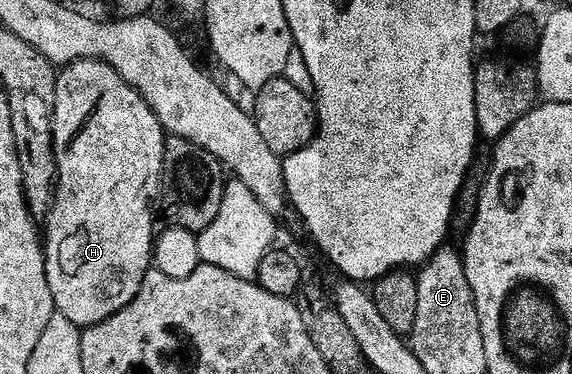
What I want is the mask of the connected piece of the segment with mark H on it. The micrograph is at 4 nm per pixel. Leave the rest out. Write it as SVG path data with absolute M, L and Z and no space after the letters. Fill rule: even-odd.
M91 60L91 61L88 61L88 62L74 62L74 63L73 63L73 64L72 64L72 65L70 65L70 66L68 66L68 67L65 67L65 69L63 69L63 70L62 70L62 71L61 71L61 73L59 73L59 74L58 74L58 87L57 87L57 88L56 88L56 96L55 96L55 97L54 97L54 155L55 155L55 156L56 156L56 164L57 164L57 165L58 165L58 180L57 180L57 183L56 183L56 189L55 189L55 191L54 191L54 206L53 206L53 207L52 207L52 208L51 208L51 210L50 210L50 212L49 212L49 215L48 215L48 217L47 217L47 218L46 218L46 219L45 219L45 222L44 222L44 225L46 225L46 230L45 230L45 226L44 226L44 253L45 253L45 256L46 256L46 275L47 275L47 276L48 276L48 288L49 288L49 289L50 289L50 291L51 291L51 292L52 292L52 300L53 300L53 301L54 301L54 309L55 309L55 311L57 311L57 313L60 313L60 314L62 314L62 315L63 315L63 316L65 316L65 318L67 318L67 319L68 319L68 320L72 320L72 324L76 324L76 325L77 325L77 326L78 326L78 327L79 327L79 328L91 328L91 327L93 327L93 326L99 326L99 325L101 325L101 323L102 323L102 322L107 322L107 321L109 321L109 319L110 319L110 318L111 318L111 317L113 317L113 315L114 315L114 314L119 314L119 313L121 313L121 311L122 311L122 310L123 310L123 309L125 309L125 307L126 307L126 306L128 306L128 305L130 305L130 304L132 304L132 300L133 300L133 299L134 299L134 298L135 298L135 297L136 297L136 296L137 296L137 294L138 294L138 293L139 293L139 292L140 292L140 288L141 288L141 287L142 287L142 285L143 285L143 284L144 284L144 280L145 280L145 279L146 279L146 273L147 273L147 272L149 272L149 270L150 270L150 269L151 269L151 268L152 268L152 255L153 255L153 253L154 253L154 243L155 243L155 241L156 241L156 229L155 229L155 230L154 230L154 206L155 206L155 210L156 210L156 203L157 203L157 202L158 202L158 201L159 201L159 198L160 198L160 195L161 195L161 192L162 192L162 165L163 165L163 164L164 164L164 160L165 160L165 159L166 159L166 143L167 143L167 141L168 141L168 135L167 135L167 133L166 133L166 131L165 131L165 130L163 130L163 129L162 129L162 126L161 126L161 125L160 125L160 123L159 123L159 122L158 122L158 121L157 121L157 120L156 120L156 116L155 116L155 115L154 115L154 113L153 113L153 112L152 112L152 110L151 110L151 109L150 109L150 108L148 108L148 104L147 104L147 103L146 103L146 101L145 101L145 100L143 100L143 98L141 98L141 96L139 96L139 95L138 95L138 93L136 93L136 92L135 92L135 91L134 91L134 90L133 90L133 89L132 89L132 87L131 87L131 86L130 86L130 85L128 85L128 83L127 83L127 82L125 82L125 80L124 80L124 79L123 79L123 78L122 78L122 77L120 77L120 75L118 75L118 74L117 74L117 72L116 72L116 71L114 71L114 70L113 70L113 69L112 69L112 68L111 68L111 66L110 66L110 65L108 65L108 64L107 64L107 63L106 63L106 62L100 62L100 61L97 61L97 60Z

